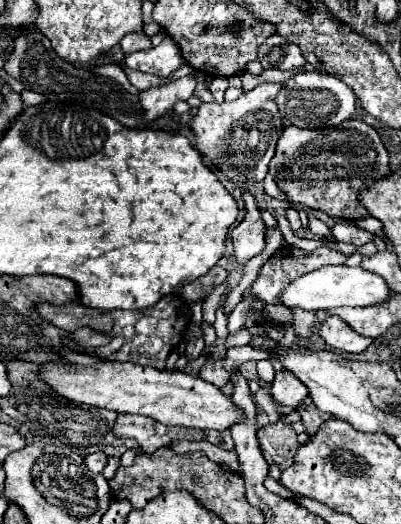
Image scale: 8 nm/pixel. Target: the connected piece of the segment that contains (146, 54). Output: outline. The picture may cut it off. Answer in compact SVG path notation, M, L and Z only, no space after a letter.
M165 38L155 48L139 50L139 52L125 56L125 64L129 68L139 70L139 72L149 72L149 74L155 74L161 78L167 78L173 70L177 70L181 66L181 62L183 62L181 52L179 52L177 44L173 44L171 38Z

